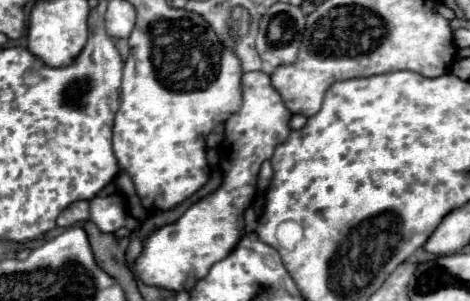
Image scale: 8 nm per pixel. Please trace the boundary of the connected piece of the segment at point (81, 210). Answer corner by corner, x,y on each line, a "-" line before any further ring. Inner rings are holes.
76,201
72,203
68,209
64,209
58,217
58,225
60,227
70,227
70,225
76,225
76,223
84,223
90,219
90,207
88,207
88,201

